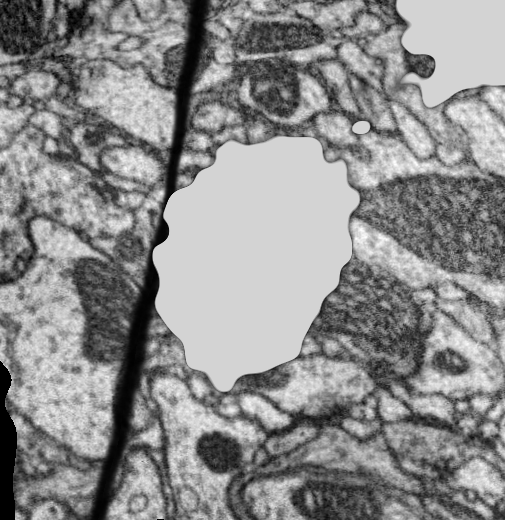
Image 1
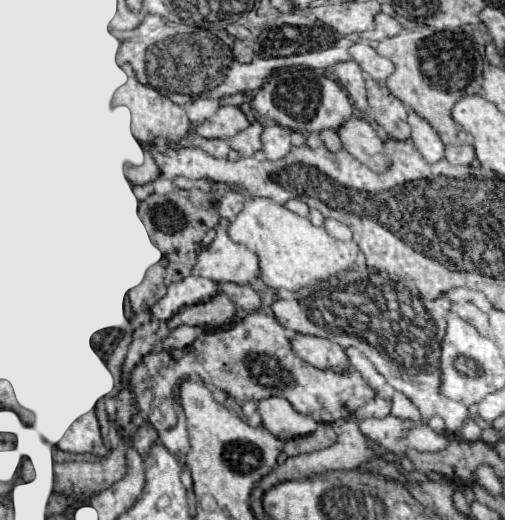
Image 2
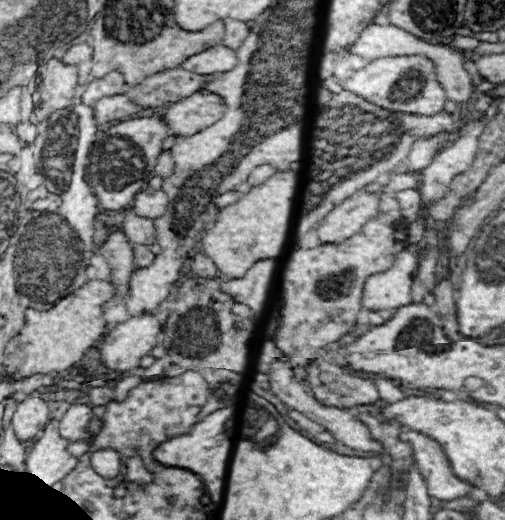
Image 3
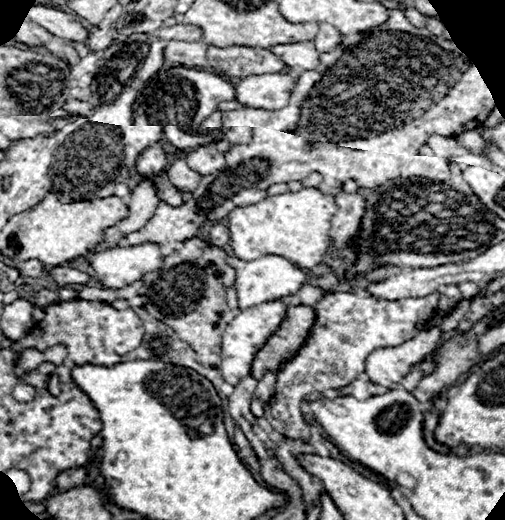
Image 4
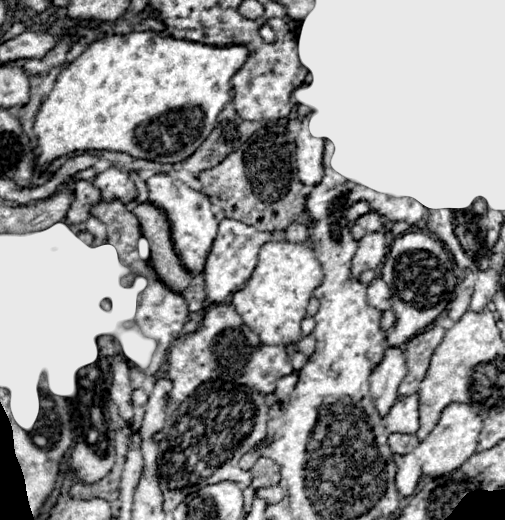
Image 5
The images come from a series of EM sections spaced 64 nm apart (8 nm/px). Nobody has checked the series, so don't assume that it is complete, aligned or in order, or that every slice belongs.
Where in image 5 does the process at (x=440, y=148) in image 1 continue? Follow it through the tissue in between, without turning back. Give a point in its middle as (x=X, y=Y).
(x=400, y=445)

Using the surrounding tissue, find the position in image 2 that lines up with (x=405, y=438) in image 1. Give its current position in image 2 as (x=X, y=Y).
(x=414, y=440)

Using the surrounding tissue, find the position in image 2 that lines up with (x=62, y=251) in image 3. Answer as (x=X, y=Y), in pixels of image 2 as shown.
(x=198, y=75)

